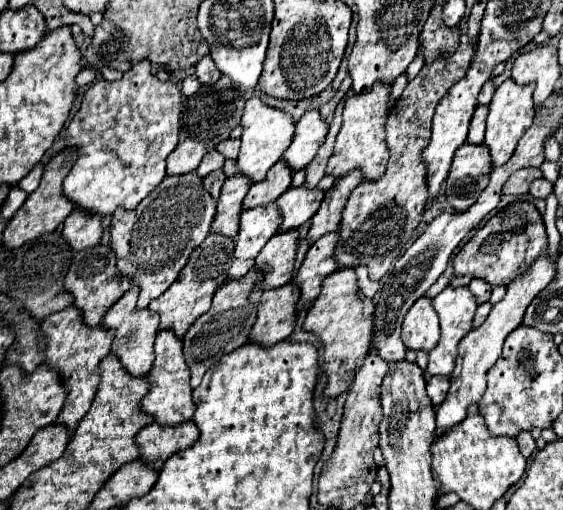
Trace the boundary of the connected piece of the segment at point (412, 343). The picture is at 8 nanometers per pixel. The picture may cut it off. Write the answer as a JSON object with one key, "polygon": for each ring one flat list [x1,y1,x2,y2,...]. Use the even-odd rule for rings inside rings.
{"polygon":[[424,296,408,310,404,318,402,342,410,350,430,352,436,348,438,338,440,338,438,314,432,306,432,300]]}

